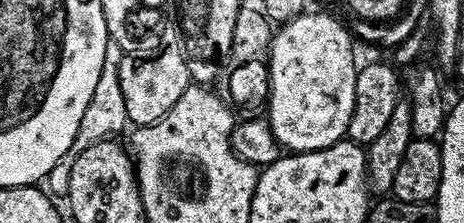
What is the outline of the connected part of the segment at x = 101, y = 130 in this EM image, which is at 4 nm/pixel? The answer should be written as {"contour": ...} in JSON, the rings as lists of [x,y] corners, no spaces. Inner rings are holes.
{"contour":[[[109,42],[107,52],[103,56],[103,72],[99,72],[99,80],[95,84],[95,93],[91,95],[91,100],[87,103],[87,112],[83,112],[83,120],[79,120],[79,132],[75,132],[75,140],[71,148],[51,168],[51,172],[43,180],[43,186],[54,199],[61,200],[69,193],[69,181],[71,180],[71,168],[81,152],[87,152],[91,144],[103,142],[117,136],[124,126],[127,126],[129,117],[127,116],[127,103],[123,101],[123,88],[119,88],[119,64],[123,57],[123,52],[119,44]]]}

